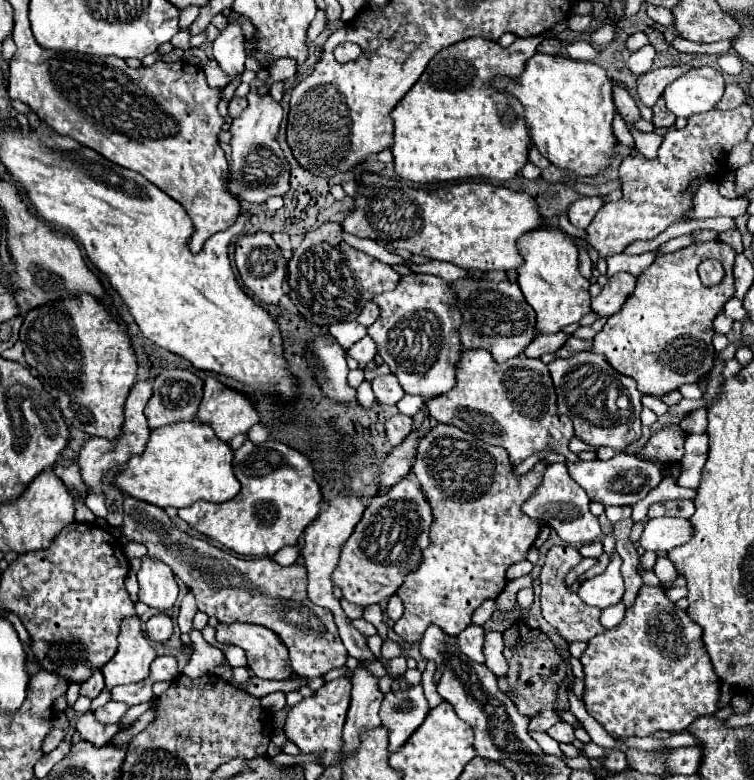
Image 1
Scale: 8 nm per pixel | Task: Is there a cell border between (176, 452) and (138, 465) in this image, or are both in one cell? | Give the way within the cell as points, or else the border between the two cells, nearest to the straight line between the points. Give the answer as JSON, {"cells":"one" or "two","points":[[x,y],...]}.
{"cells":"one","points":[[156,466]]}

